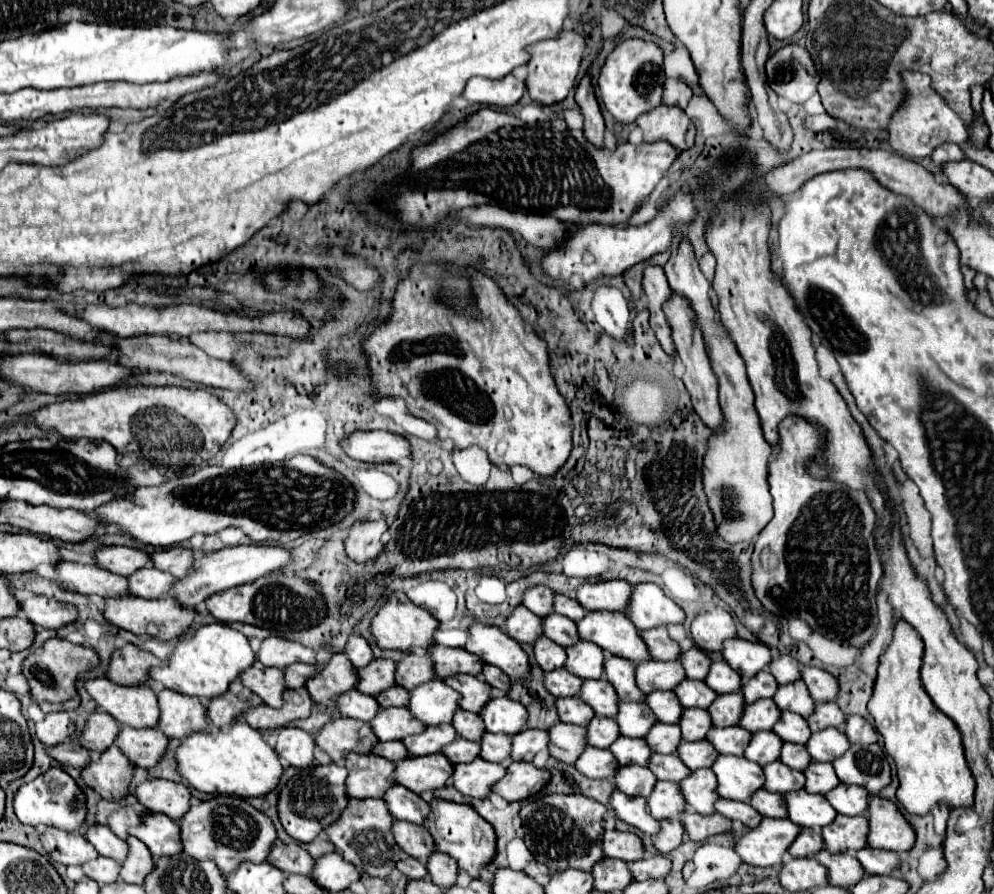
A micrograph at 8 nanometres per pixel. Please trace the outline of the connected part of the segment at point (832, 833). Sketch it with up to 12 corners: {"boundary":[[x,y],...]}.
{"boundary":[[838,814],[822,828],[832,854],[866,846],[866,816]]}

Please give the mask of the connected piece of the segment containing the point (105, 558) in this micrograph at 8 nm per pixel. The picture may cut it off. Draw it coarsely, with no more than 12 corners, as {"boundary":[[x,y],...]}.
{"boundary":[[100,546],[100,568],[130,576],[152,564],[148,552],[126,546]]}

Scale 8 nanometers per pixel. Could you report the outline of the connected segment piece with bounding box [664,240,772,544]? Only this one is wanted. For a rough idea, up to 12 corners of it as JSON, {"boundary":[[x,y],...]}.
{"boundary":[[686,240],[664,266],[690,302],[718,378],[722,432],[704,492],[718,534],[752,540],[772,520],[746,368]]}

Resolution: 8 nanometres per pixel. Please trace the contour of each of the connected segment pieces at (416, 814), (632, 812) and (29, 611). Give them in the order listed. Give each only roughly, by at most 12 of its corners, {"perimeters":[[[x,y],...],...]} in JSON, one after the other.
{"perimeters":[[[404,786],[382,796],[396,820],[422,824],[428,804]],[[620,790],[610,796],[616,818],[656,836],[646,800]],[[48,596],[20,604],[40,628],[58,630],[76,620],[76,608]]]}

